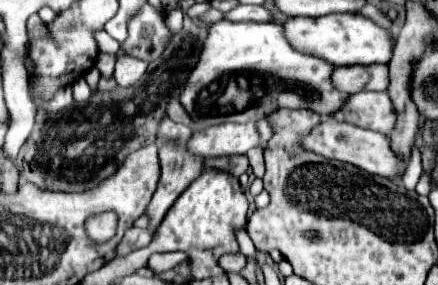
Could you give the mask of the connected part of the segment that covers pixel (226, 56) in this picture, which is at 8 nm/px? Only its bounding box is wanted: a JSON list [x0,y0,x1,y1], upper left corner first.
[180,20,348,128]

